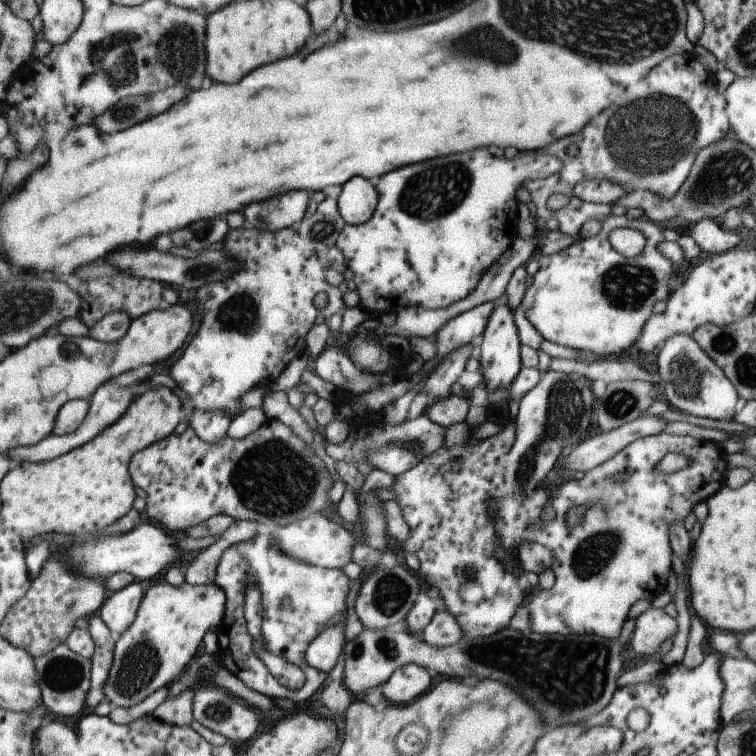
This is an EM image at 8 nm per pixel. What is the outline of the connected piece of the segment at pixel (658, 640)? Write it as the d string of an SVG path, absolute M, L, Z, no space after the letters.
M652 607L636 616L636 628L632 634L634 646L638 651L654 654L656 648L665 640L674 640L678 634L676 619L668 615L664 609Z

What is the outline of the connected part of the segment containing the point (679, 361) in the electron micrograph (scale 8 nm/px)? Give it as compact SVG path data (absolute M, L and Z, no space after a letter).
M674 335L658 354L659 375L663 378L662 398L671 406L694 416L732 419L741 398L724 371L700 348L692 335Z

